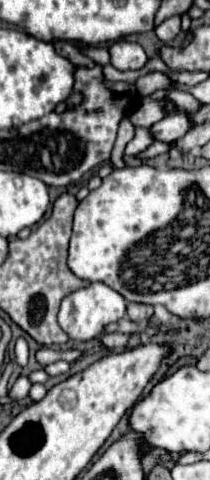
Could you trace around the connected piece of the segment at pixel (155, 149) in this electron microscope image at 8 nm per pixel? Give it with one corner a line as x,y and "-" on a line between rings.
155,141
155,143
151,143
145,151
141,151
141,153
137,153
135,157
137,159
149,159
149,157
155,157
155,155
161,155
161,153
165,153
169,149
169,143
161,143
161,141

